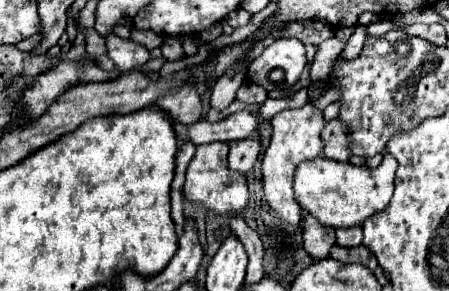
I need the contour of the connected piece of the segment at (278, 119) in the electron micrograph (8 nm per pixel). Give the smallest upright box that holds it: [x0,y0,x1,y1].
[262,100,326,224]

